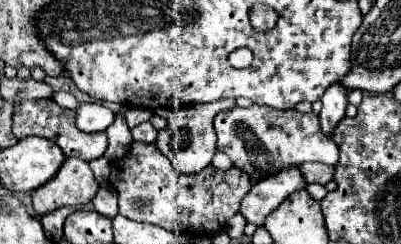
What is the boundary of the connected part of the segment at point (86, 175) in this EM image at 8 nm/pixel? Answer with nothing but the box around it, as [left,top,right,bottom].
[32,157,98,215]

